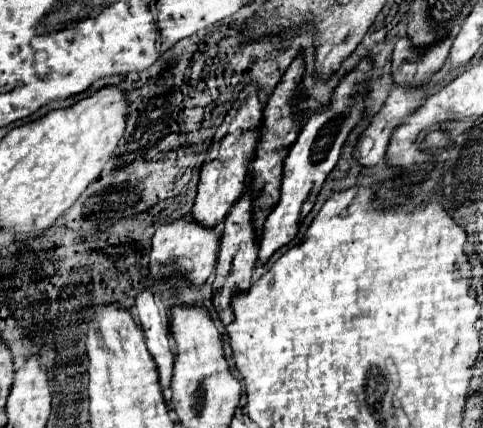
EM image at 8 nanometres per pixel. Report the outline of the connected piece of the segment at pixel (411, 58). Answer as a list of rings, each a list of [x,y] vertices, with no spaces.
[[[449,34],[449,38],[441,38],[441,42],[433,46],[433,50],[417,54],[417,50],[409,46],[409,38],[401,38],[393,50],[393,80],[405,86],[425,84],[447,62],[451,44],[453,36]]]

